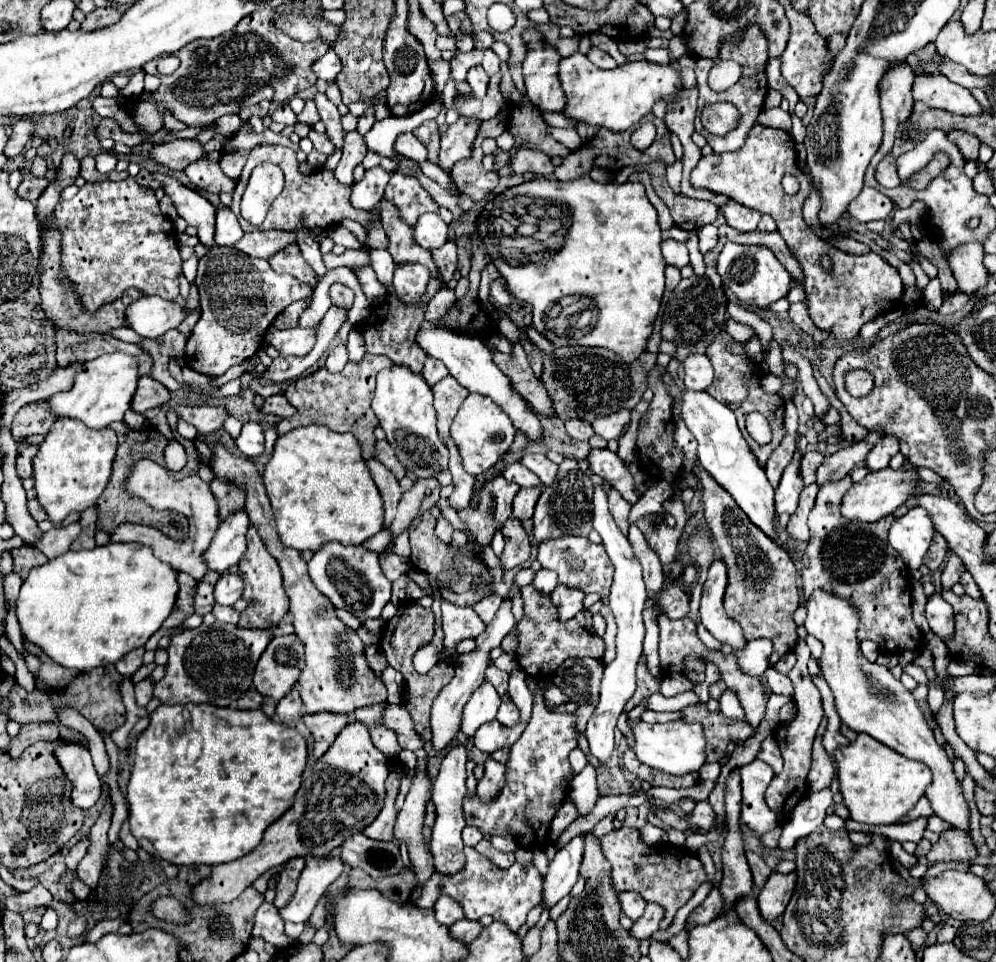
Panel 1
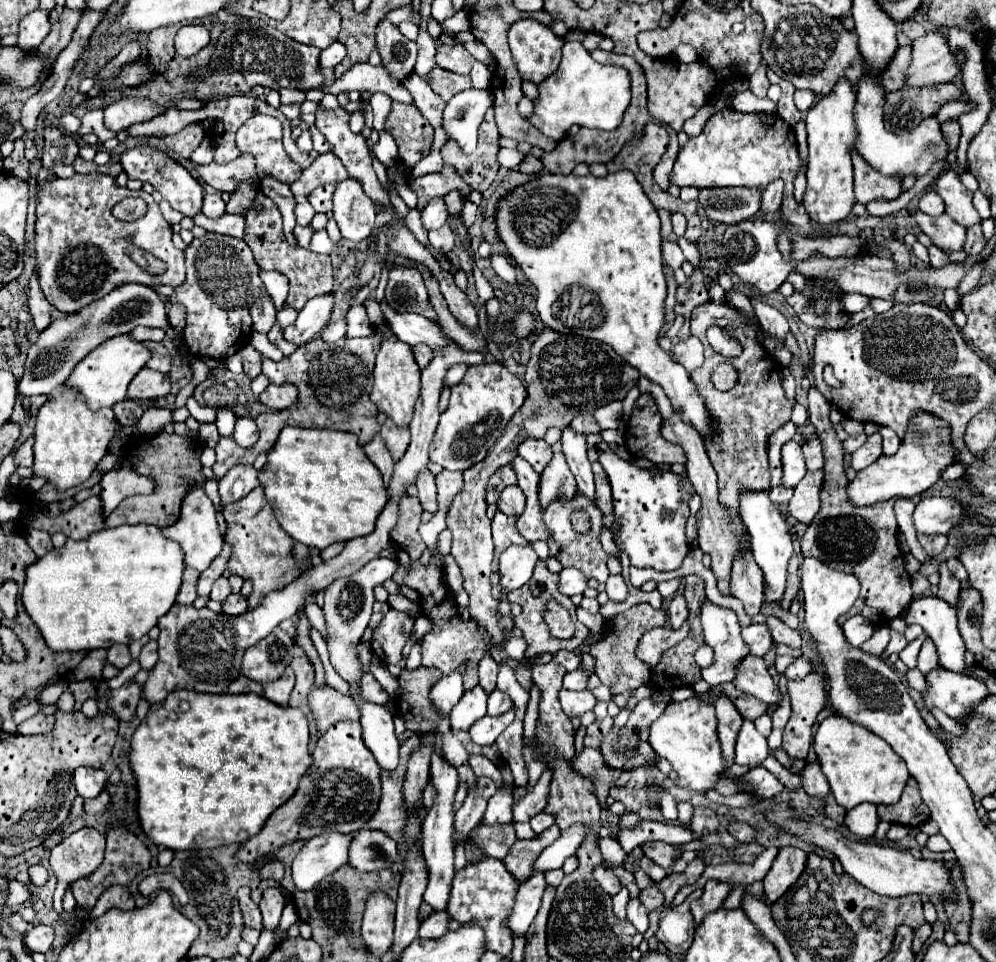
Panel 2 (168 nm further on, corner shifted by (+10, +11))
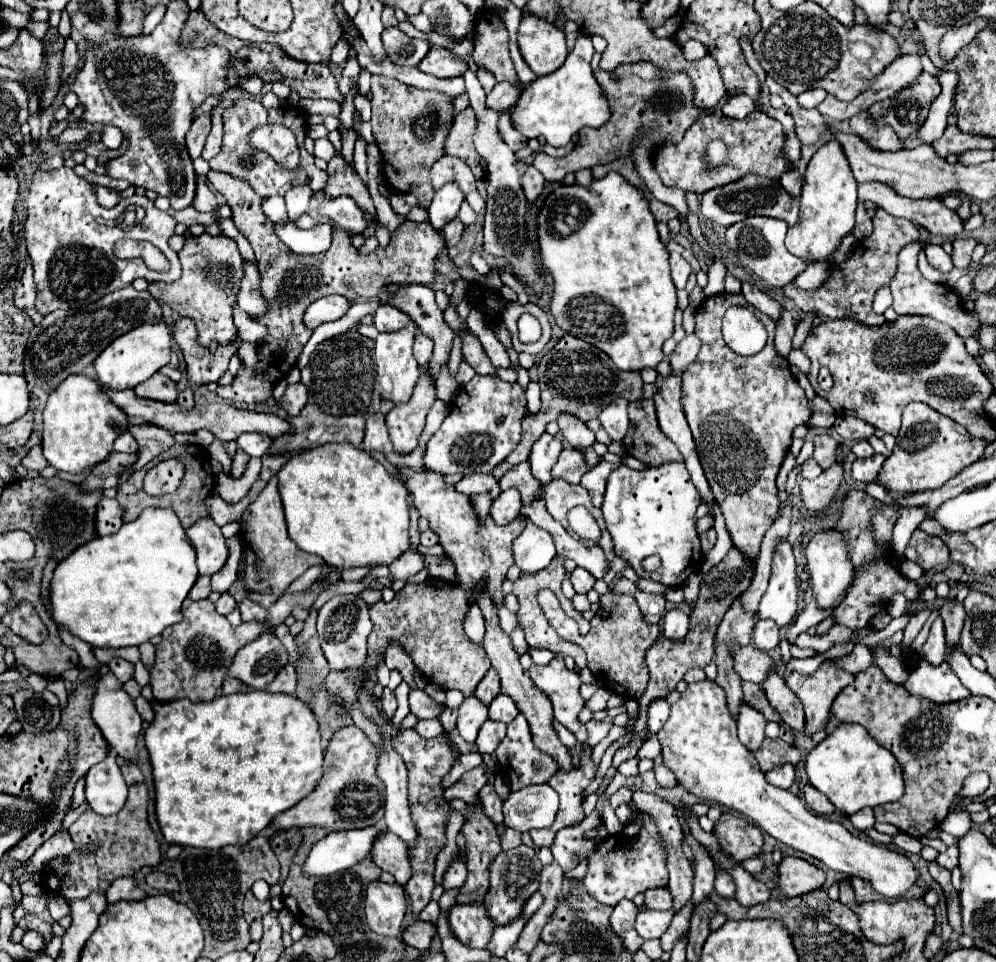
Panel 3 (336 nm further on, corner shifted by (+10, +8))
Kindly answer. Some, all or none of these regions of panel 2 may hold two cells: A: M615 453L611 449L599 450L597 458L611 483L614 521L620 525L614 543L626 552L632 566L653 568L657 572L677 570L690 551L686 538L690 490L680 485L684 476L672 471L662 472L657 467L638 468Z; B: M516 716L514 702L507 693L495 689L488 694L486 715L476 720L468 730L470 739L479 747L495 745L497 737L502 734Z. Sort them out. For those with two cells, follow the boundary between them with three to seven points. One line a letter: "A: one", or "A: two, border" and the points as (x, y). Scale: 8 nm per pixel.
A: one
B: two, border (513, 707), (511, 706), (498, 715), (486, 715)

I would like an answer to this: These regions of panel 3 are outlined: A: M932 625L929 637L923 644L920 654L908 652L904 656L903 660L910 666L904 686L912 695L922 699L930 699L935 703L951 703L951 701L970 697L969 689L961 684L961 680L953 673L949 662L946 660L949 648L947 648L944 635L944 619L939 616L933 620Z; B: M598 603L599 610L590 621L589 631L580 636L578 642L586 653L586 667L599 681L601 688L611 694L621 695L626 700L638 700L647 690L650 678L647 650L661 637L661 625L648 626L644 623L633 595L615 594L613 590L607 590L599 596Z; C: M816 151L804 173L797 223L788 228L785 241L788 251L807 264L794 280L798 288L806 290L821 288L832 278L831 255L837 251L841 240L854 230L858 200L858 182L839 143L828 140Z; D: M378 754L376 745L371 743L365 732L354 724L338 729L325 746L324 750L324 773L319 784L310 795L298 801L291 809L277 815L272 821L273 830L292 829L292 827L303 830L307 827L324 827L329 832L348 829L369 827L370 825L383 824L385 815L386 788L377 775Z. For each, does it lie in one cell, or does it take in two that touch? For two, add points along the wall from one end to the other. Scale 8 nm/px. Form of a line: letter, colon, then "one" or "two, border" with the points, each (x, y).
A: two, border (919, 654), (936, 665), (946, 660)
B: one
C: one
D: one

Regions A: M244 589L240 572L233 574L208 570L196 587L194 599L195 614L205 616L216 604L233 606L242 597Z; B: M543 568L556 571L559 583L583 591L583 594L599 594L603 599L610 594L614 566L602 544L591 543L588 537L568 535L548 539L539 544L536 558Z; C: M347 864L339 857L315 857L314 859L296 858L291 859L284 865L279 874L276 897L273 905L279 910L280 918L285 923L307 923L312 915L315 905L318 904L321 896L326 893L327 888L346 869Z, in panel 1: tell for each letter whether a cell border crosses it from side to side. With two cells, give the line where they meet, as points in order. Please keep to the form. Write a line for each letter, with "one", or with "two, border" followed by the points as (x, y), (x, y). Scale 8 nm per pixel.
A: two, border (221, 574), (213, 588), (213, 597), (216, 603)
B: one
C: two, border (307, 859), (298, 877), (295, 892), (291, 899), (279, 910)

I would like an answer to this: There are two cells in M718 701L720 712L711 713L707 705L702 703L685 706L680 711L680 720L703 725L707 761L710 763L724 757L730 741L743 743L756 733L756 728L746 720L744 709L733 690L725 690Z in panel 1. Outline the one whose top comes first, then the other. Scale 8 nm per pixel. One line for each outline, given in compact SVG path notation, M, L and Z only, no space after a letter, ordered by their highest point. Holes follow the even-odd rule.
M725 690L718 701L721 706L720 713L723 713L730 719L746 720L744 709L733 690Z
M706 704L685 706L680 713L680 720L703 725L707 761L710 763L724 757L730 741L743 743L756 733L756 728L751 727L747 720L730 719L720 712L711 713Z

